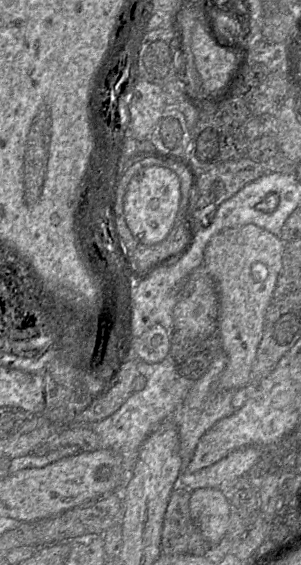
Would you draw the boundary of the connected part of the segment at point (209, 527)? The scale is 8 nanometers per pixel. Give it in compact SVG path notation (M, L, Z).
M214 488L193 491L190 514L204 539L211 544L218 544L225 537L229 526L228 494Z

